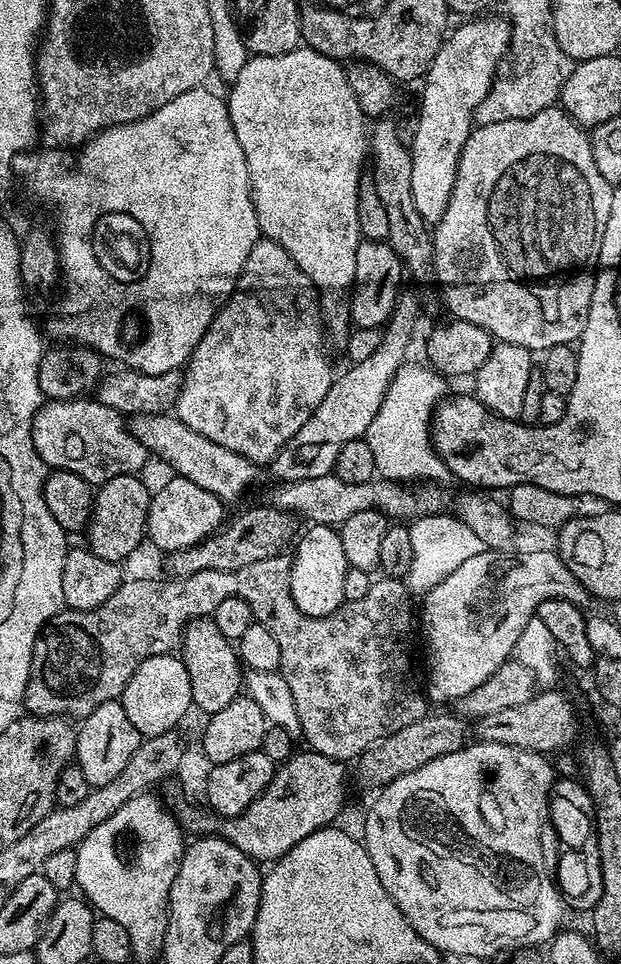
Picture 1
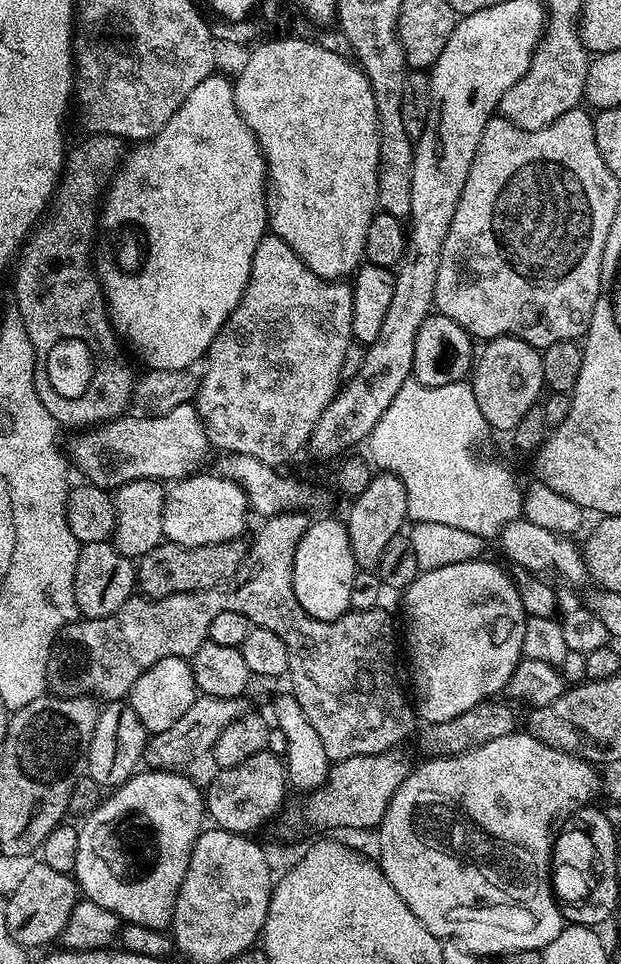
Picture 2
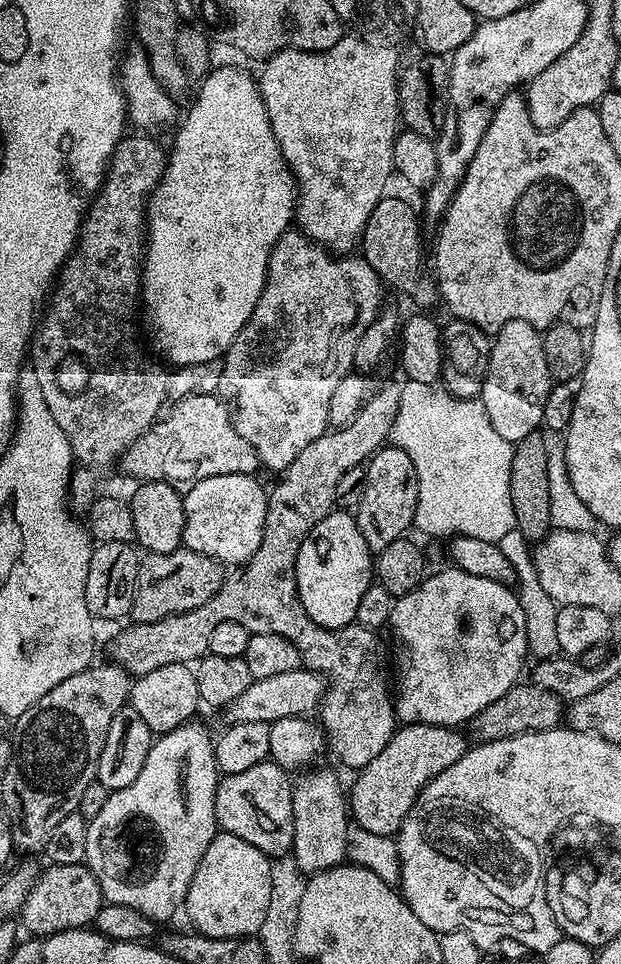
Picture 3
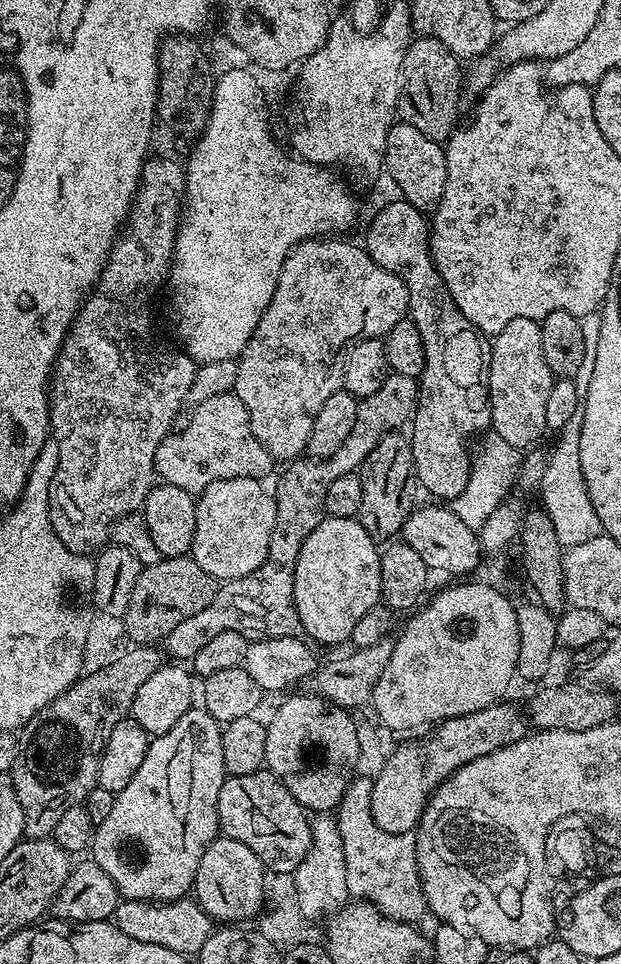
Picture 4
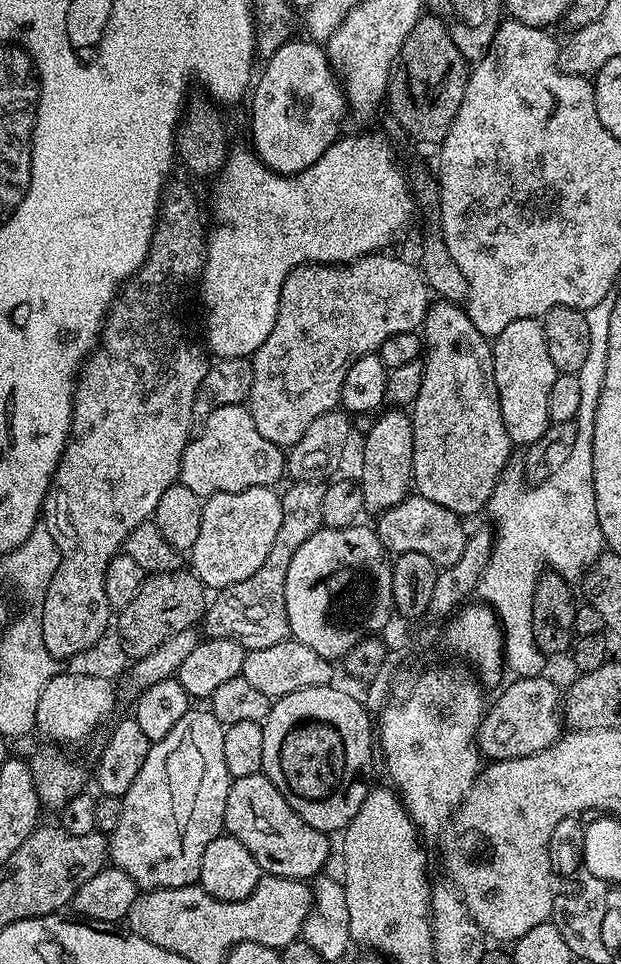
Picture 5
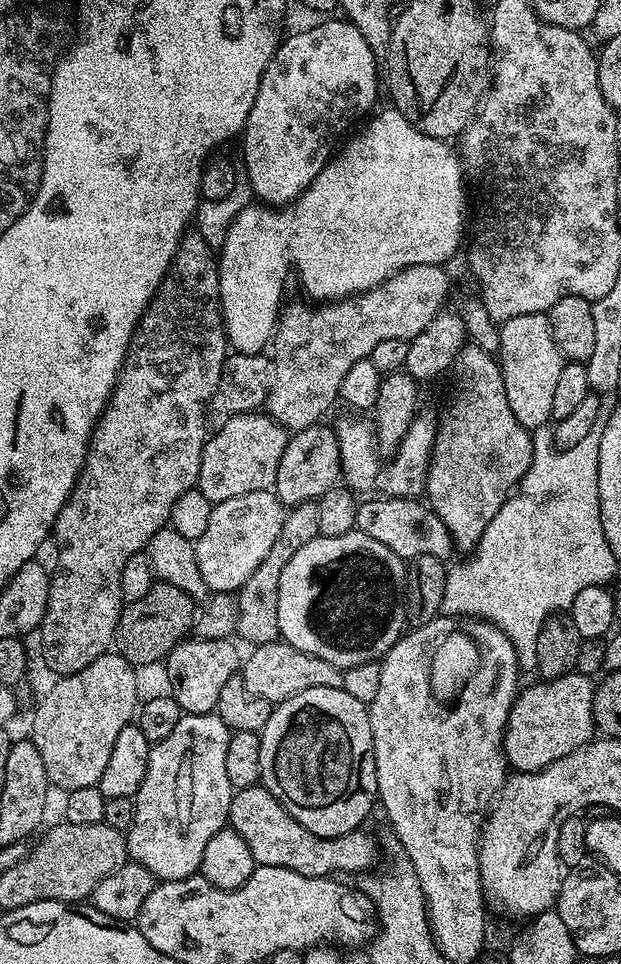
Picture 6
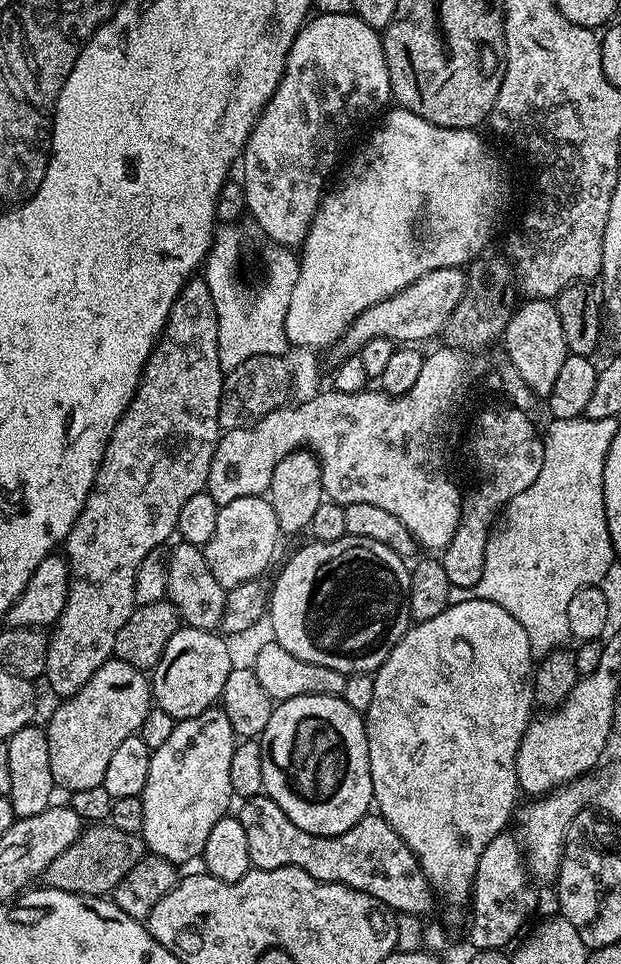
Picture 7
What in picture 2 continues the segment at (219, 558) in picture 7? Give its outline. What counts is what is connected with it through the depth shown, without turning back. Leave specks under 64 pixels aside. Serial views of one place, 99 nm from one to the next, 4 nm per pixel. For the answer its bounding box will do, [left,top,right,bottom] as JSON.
[164,474,250,548]

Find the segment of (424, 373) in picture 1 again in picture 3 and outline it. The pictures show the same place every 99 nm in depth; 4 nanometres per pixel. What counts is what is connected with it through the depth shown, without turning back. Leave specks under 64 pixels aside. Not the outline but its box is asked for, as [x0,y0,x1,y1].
[390,379,516,542]

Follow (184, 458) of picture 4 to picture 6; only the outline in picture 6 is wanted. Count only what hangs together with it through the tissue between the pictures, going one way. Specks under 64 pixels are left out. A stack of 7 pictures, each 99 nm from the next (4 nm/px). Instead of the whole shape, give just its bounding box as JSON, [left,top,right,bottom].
[196,411,289,505]

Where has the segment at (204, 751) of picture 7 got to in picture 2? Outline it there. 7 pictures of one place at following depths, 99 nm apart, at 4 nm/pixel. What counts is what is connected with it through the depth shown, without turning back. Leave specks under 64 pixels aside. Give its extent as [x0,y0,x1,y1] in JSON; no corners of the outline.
[74,770,206,929]

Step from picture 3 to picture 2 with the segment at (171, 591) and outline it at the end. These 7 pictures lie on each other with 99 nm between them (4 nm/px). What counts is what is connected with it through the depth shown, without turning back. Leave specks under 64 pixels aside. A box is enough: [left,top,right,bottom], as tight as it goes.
[136,539,249,600]

